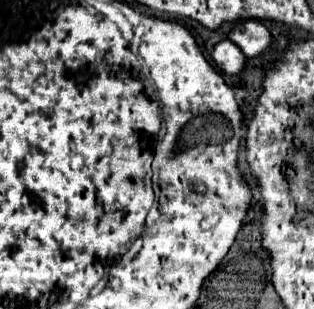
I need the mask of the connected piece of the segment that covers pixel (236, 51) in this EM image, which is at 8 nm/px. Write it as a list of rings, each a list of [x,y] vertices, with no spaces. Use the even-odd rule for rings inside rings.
[[[230,40],[218,42],[212,52],[212,58],[214,58],[218,70],[224,74],[240,74],[248,62],[244,52],[240,52],[240,48]]]

